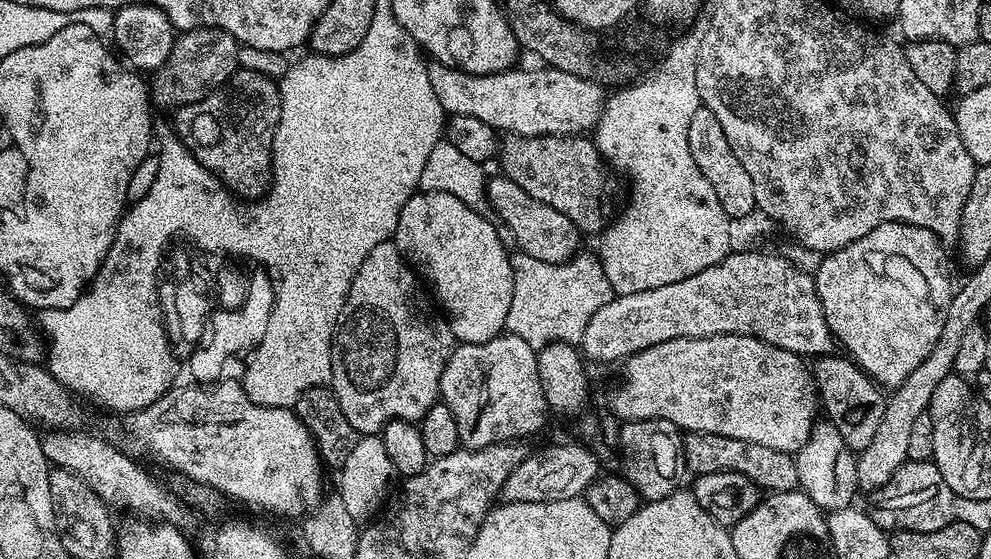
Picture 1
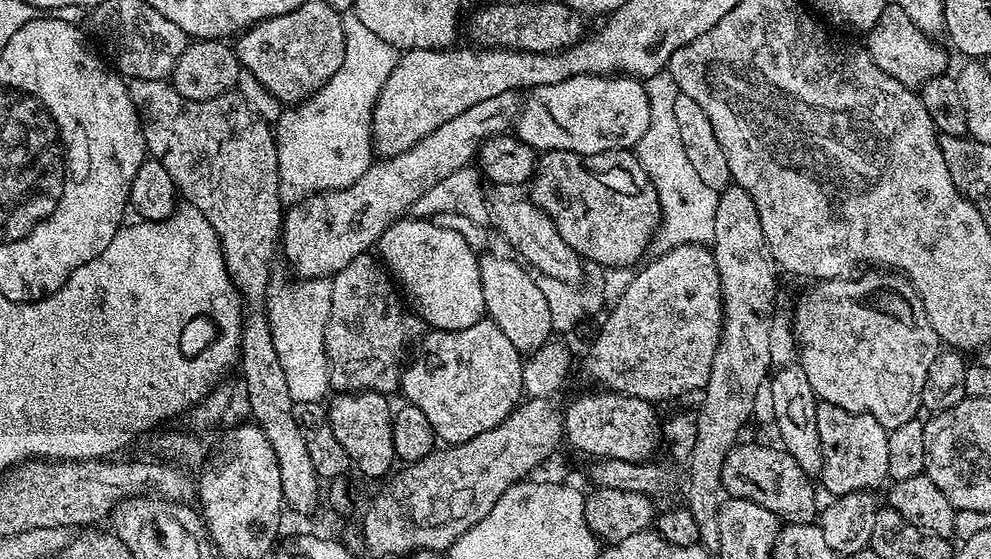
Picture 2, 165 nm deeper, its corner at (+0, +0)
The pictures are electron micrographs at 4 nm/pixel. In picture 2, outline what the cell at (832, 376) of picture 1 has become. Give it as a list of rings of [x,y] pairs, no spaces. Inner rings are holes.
[[[820,402],[817,406],[818,435],[821,438],[822,466],[819,479],[824,479],[833,497],[867,489],[889,479],[889,429],[865,412],[851,412],[842,406]]]

